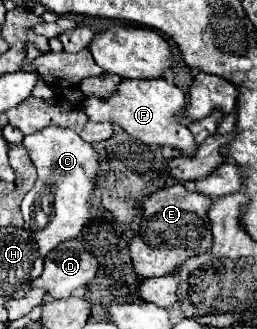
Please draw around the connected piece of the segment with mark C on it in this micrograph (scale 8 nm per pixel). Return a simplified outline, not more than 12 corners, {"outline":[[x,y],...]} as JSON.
{"outline":[[76,132],[24,136],[22,200],[40,256],[90,220],[98,154]]}

